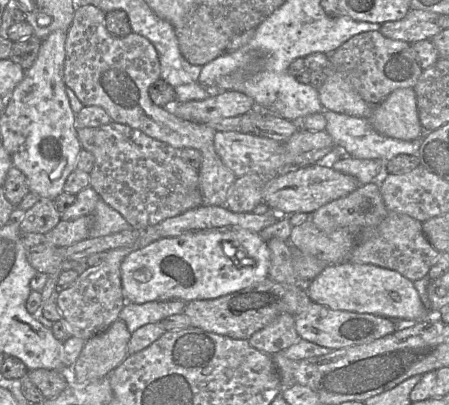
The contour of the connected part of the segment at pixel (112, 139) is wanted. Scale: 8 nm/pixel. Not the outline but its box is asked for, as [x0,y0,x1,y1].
[77,121,203,230]

